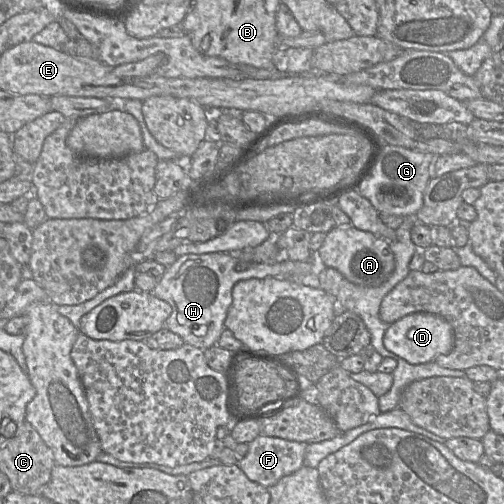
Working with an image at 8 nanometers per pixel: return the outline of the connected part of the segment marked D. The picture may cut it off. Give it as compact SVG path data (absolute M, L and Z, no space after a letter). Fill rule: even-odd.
M416 312L391 323L384 334L383 343L389 351L407 362L421 364L434 361L438 355L449 354L454 347L454 332L445 318L433 313Z

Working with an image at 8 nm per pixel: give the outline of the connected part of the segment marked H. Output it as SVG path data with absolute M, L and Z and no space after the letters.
M216 252L207 254L186 254L179 256L174 264L166 268L164 275L159 279L152 293L157 298L164 300L172 307L172 313L165 322L165 327L179 335L184 343L206 350L218 343L225 328L224 322L228 310L232 304L232 289L236 283L252 278L263 279L274 277L280 280L288 280L300 283L301 279L311 274L313 265L311 262L286 260L274 264L241 262L237 255L229 252Z

